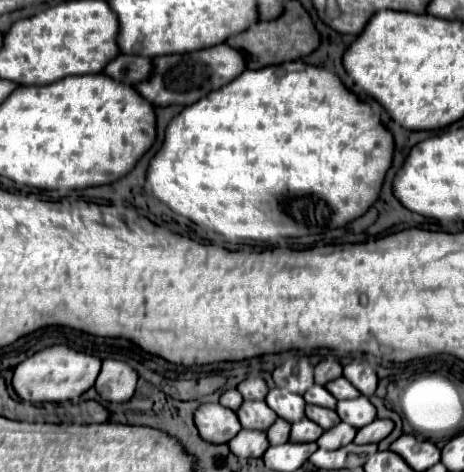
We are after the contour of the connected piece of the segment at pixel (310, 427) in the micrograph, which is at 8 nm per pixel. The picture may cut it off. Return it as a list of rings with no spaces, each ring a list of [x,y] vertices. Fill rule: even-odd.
[[[302,419],[302,421],[298,421],[298,423],[292,425],[290,441],[292,443],[310,443],[310,441],[316,441],[322,433],[324,433],[324,429],[318,427],[314,421]]]

